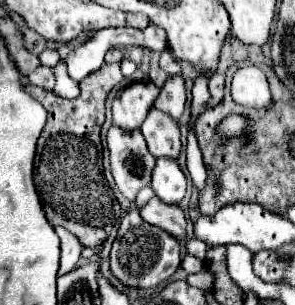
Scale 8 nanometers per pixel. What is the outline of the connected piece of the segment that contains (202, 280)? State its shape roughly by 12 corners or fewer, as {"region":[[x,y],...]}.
{"region":[[204,267],[188,275],[188,285],[212,289],[212,273]]}

